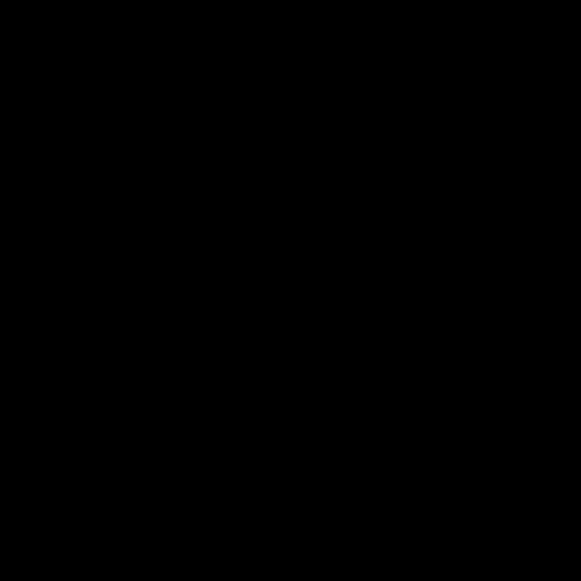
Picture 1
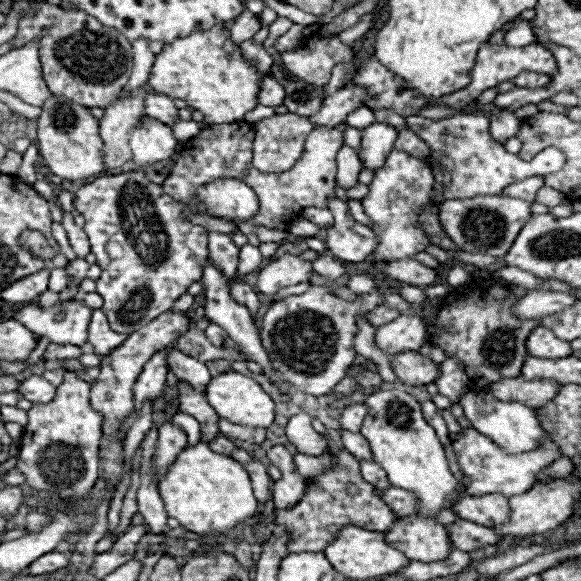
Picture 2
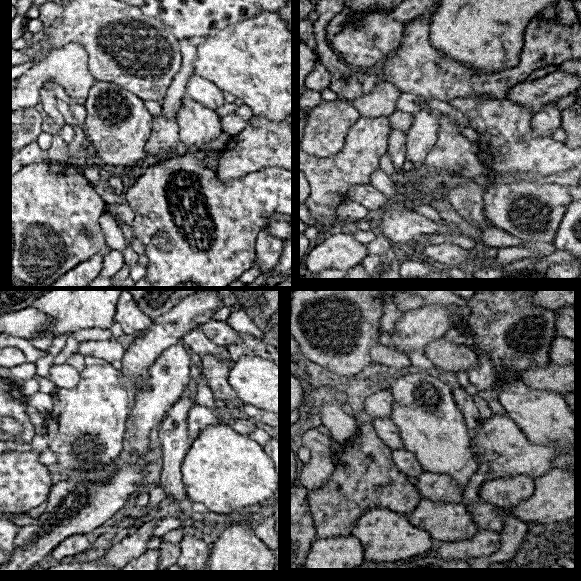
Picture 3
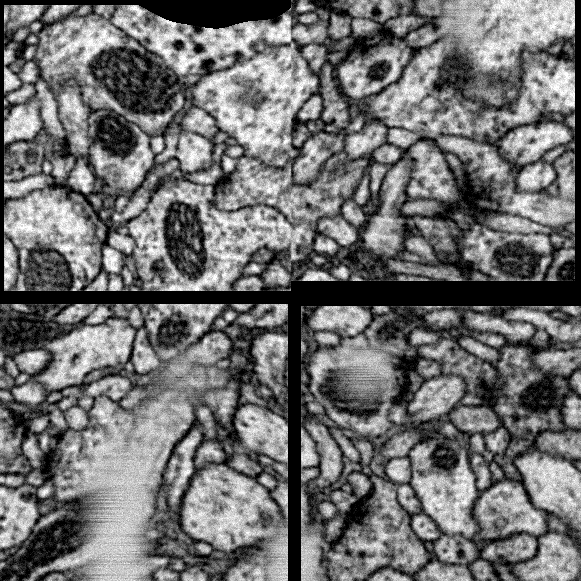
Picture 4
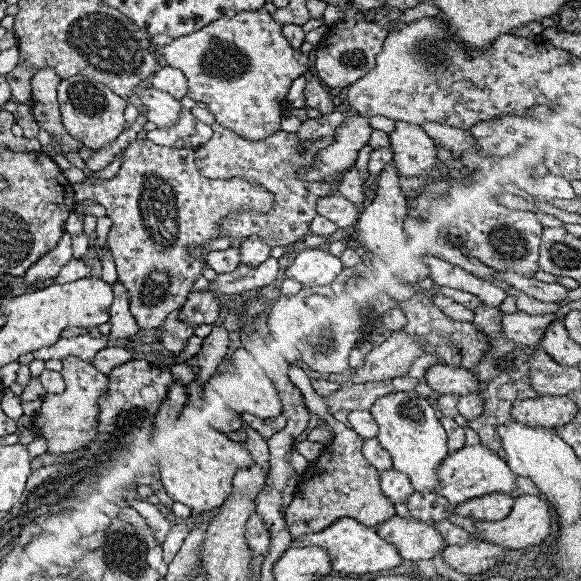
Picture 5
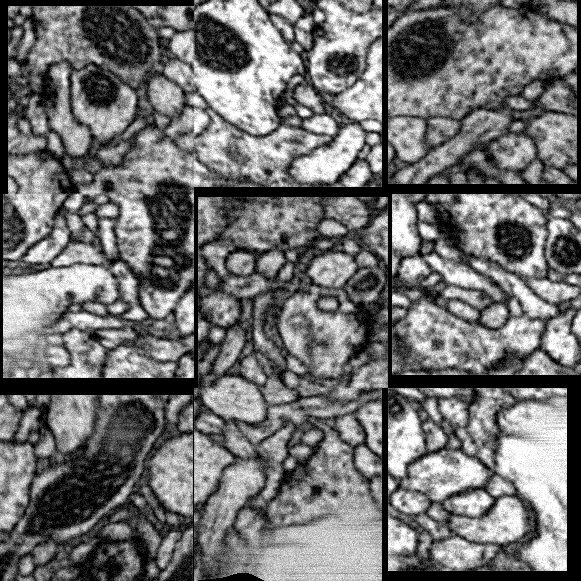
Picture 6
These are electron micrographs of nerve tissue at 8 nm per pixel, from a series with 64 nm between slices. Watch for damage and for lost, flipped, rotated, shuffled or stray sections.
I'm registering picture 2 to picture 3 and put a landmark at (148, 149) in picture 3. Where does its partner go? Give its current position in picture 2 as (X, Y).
(98, 157)

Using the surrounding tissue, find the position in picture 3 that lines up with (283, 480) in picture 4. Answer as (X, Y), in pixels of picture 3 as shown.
(270, 430)

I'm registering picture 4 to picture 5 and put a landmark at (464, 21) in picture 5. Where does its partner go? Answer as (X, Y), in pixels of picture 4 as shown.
(487, 33)

